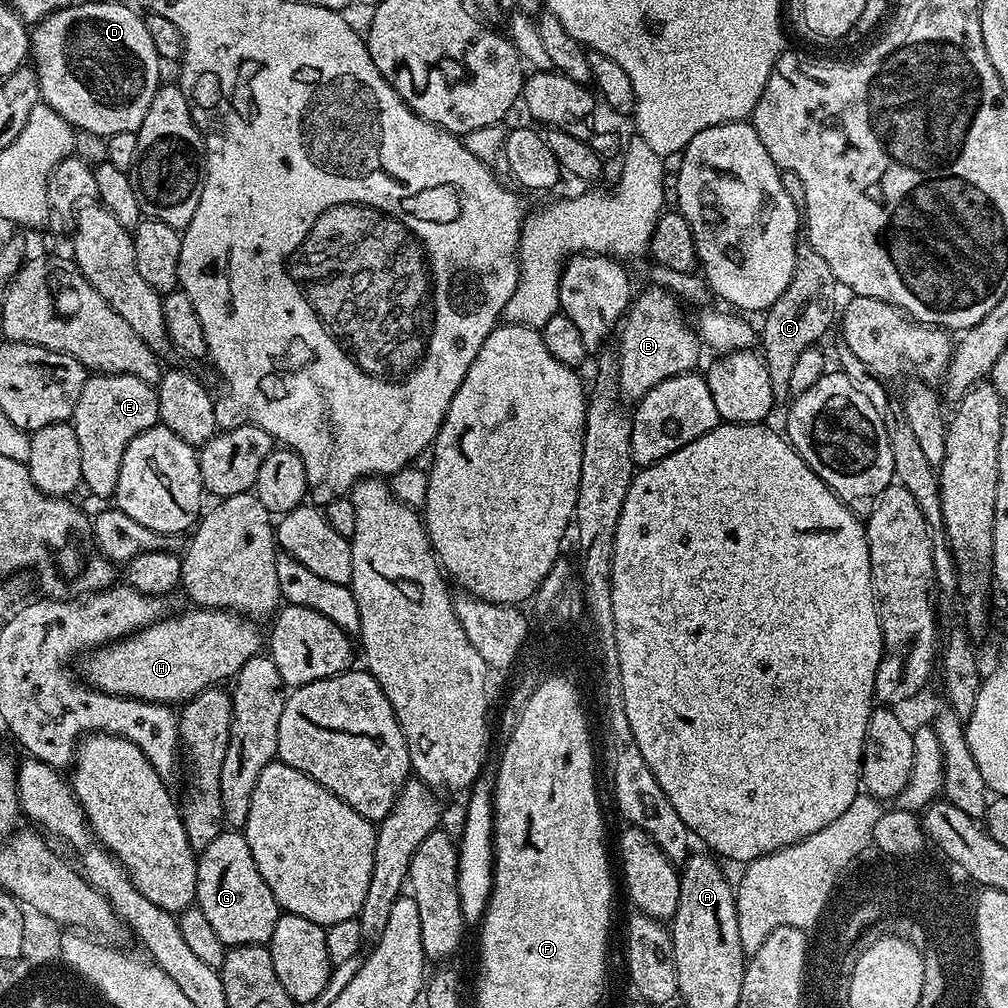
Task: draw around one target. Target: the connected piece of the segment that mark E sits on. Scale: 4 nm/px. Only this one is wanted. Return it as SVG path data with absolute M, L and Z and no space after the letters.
M98 372L89 375L82 386L82 394L78 394L78 406L74 406L70 423L74 434L78 434L83 487L88 487L96 496L115 497L118 472L122 470L122 454L126 454L126 446L130 446L138 434L160 423L156 388L142 378L134 378L134 374Z

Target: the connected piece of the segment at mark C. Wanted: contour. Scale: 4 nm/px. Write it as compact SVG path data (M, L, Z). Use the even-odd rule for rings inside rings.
M800 242L796 245L796 261L794 262L794 274L790 278L790 286L786 286L786 290L782 290L782 294L775 300L772 305L763 313L764 325L758 328L758 344L762 349L764 365L770 374L770 386L772 387L773 401L787 401L790 396L790 377L794 366L798 363L798 357L802 354L802 350L813 347L828 332L828 327L833 327L834 321L838 316L838 304L836 308L836 288L838 282L834 278L834 274L830 270L830 266L826 266L822 254L815 252L807 242Z

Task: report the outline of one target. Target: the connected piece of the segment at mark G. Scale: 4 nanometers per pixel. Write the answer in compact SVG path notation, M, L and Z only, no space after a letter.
M221 831L220 836L199 853L196 862L195 907L206 914L214 934L222 938L225 946L267 945L271 941L282 910L274 894L270 894L270 886L266 886L266 882L262 882L262 874L258 874L254 854L250 854L248 839L243 831Z

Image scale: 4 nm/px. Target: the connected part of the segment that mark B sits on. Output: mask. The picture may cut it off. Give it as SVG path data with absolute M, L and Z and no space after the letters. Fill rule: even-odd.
M653 286L646 287L644 293L637 295L633 299L623 321L620 335L620 356L616 366L616 378L618 381L618 391L621 397L630 398L629 401L635 402L641 396L646 395L658 382L666 382L666 378L681 376L683 372L691 372L700 360L700 348L702 341L693 325L684 321L684 312L681 301L666 288Z

